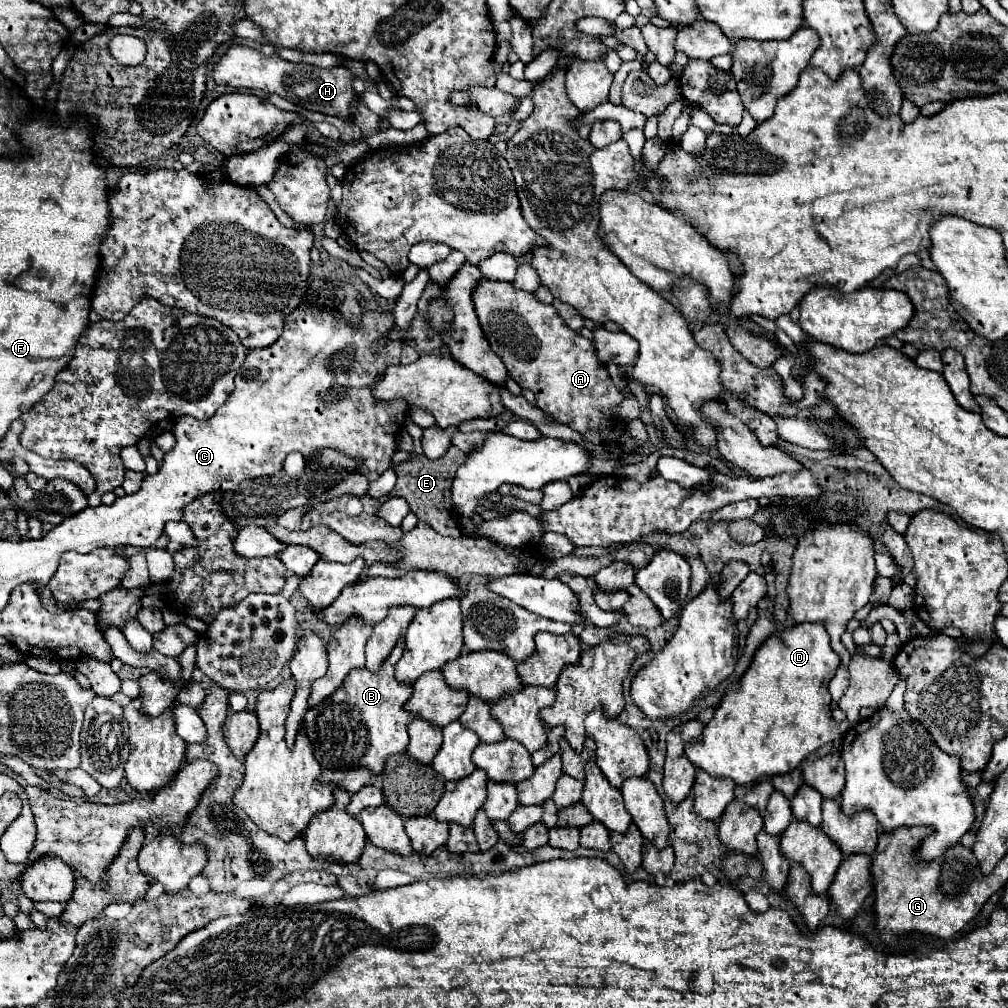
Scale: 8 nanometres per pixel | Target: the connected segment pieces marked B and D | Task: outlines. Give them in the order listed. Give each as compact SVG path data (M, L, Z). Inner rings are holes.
M401 635L395 649L391 651L391 655L385 659L385 663L381 665L381 669L377 673L369 673L367 669L353 669L353 673L349 673L349 679L343 681L341 689L337 689L333 695L329 695L325 701L313 705L307 715L305 715L305 723L307 723L307 735L309 741L313 743L315 749L315 759L321 763L321 767L325 769L355 769L355 767L369 767L375 775L383 773L385 767L385 759L393 753L401 753L407 749L407 741L409 741L409 733L407 733L407 723L413 717L413 713L405 711L403 705L407 703L407 699L411 697L413 689L411 685L401 685L401 681L395 679L395 663L399 661L399 657L403 655L405 649L405 637ZM359 721L367 727L367 731L359 731Z
M805 623L773 633L759 645L749 669L741 675L741 679L729 685L731 691L725 691L701 737L685 745L685 755L695 767L715 777L731 777L737 785L751 785L763 775L773 777L797 769L805 757L815 753L827 741L841 739L849 729L849 723L837 723L829 711L831 697L827 683L833 679L837 667L839 655L831 649L829 635L825 633L823 625Z

